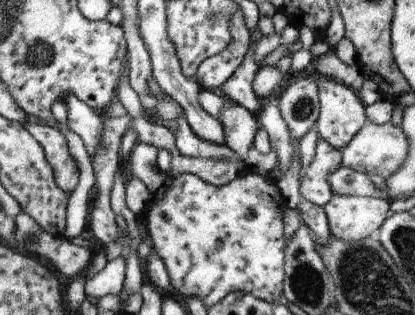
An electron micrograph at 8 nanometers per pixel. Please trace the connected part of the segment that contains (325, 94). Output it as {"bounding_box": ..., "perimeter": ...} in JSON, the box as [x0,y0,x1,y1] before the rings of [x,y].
{"bounding_box":[316,78,370,150],"perimeter":[[[320,78],[320,98],[322,98],[322,116],[316,126],[318,136],[338,150],[348,148],[356,140],[356,136],[362,132],[362,128],[370,122],[366,104],[362,102],[356,90],[332,78]]]}

